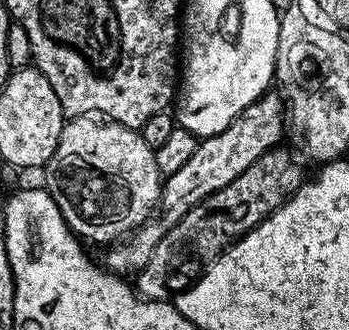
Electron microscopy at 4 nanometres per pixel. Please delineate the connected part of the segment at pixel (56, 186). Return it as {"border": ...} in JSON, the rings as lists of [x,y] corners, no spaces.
{"border":[[[72,117],[65,122],[58,149],[54,149],[54,157],[43,172],[42,183],[50,197],[54,197],[62,217],[68,223],[68,230],[81,240],[93,239],[96,243],[108,245],[135,231],[157,210],[162,176],[156,164],[155,150],[143,140],[139,130],[124,127],[115,121],[104,121],[100,127],[99,121],[96,117]]]}

